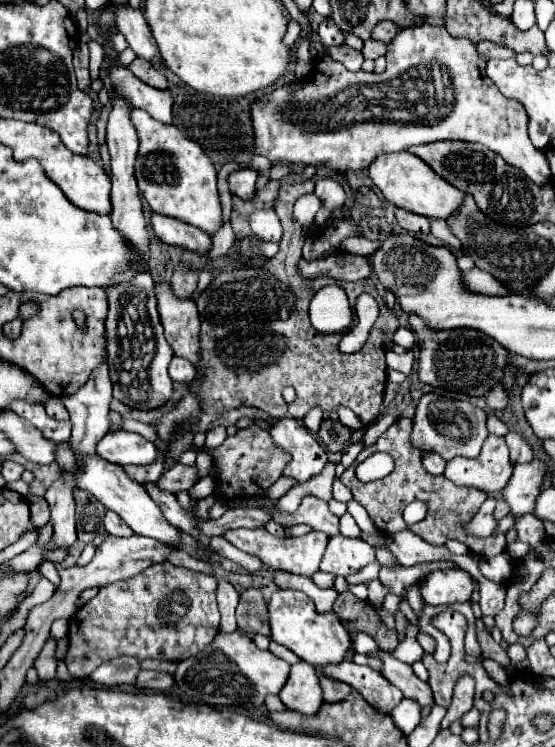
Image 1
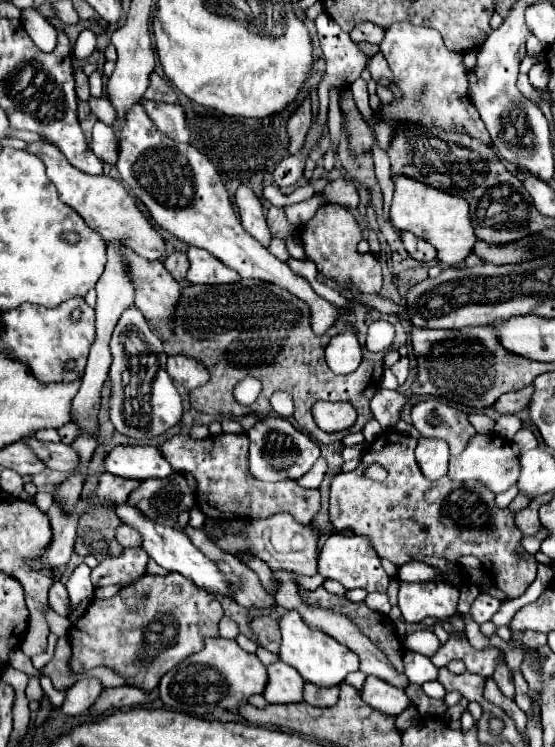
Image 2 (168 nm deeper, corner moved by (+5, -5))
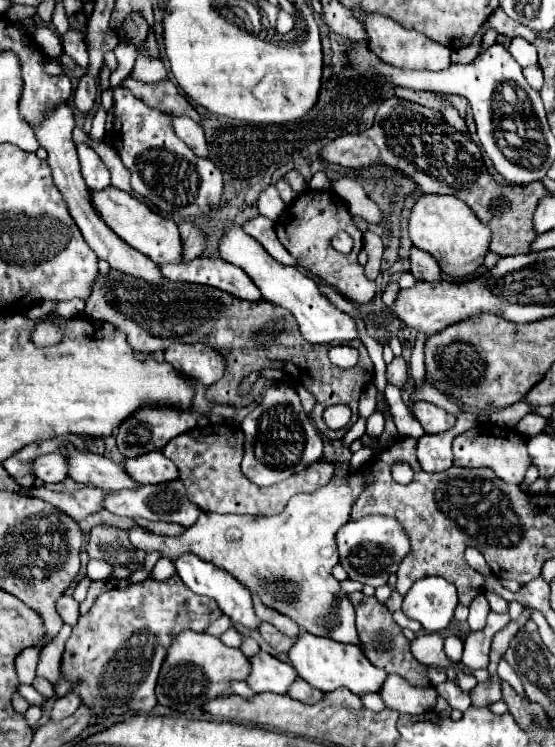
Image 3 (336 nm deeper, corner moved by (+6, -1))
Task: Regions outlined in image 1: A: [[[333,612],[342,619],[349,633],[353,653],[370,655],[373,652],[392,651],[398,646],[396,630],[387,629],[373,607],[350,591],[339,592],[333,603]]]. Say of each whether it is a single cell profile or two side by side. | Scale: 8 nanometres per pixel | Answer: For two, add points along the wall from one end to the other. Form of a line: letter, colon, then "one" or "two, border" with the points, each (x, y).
A: two, border (349, 633), (359, 630), (364, 632), (381, 650)

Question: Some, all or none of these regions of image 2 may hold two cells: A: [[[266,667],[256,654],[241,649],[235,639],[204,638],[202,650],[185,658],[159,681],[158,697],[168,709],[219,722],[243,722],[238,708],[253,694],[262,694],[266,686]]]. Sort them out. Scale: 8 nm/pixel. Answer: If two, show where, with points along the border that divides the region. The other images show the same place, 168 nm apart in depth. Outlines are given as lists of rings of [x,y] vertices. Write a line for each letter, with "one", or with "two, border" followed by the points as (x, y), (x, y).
A: one

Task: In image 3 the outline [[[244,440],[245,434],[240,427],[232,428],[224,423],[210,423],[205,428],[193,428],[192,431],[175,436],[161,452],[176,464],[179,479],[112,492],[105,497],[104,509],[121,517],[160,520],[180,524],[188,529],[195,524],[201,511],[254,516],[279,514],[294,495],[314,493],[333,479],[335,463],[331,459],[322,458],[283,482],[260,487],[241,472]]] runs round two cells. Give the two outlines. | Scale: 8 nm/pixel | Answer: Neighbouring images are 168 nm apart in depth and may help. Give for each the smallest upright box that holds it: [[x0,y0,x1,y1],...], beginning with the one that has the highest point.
[[161,423,335,516],[104,479,201,529]]

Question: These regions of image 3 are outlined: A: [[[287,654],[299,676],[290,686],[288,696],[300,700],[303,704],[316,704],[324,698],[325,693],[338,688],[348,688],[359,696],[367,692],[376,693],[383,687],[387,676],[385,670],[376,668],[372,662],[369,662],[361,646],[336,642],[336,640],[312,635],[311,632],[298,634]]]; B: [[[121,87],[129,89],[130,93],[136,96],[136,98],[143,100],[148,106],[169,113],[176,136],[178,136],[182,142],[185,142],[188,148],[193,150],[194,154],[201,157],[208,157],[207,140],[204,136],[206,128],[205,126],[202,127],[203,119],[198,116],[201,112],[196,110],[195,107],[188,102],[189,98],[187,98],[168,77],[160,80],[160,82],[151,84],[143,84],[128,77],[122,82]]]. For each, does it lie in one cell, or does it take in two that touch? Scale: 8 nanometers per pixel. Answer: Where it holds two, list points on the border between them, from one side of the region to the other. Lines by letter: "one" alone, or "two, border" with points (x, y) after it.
A: two, border (299, 678), (307, 681), (324, 693)
B: two, border (169, 113), (188, 115), (201, 122)

